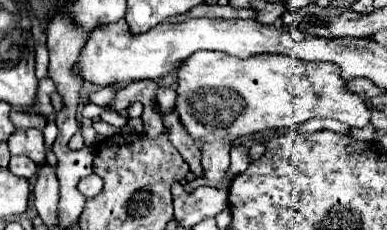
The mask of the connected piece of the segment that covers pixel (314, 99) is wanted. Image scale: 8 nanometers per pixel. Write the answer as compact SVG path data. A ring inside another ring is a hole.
M196 52L178 68L178 88L176 88L176 106L174 112L178 114L186 132L202 142L202 168L204 178L198 184L189 182L185 187L187 193L193 192L200 184L214 186L214 188L228 188L232 176L226 174L226 166L230 164L230 148L238 136L248 136L264 130L280 130L280 128L296 128L310 118L334 118L344 122L352 128L364 128L370 124L370 110L366 108L364 100L346 90L346 82L338 76L338 68L334 64L310 64L302 60L290 60L290 56L270 56L260 54L246 60L222 54L222 52Z

